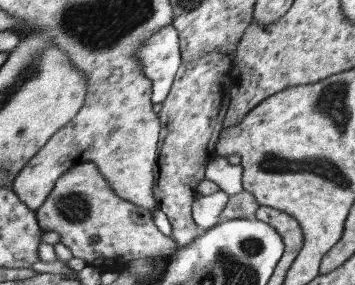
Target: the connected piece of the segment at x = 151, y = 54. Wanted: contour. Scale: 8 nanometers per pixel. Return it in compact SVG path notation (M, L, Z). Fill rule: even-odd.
M172 23L153 33L138 48L142 73L153 84L152 102L155 106L159 106L168 96L181 60L179 35Z

